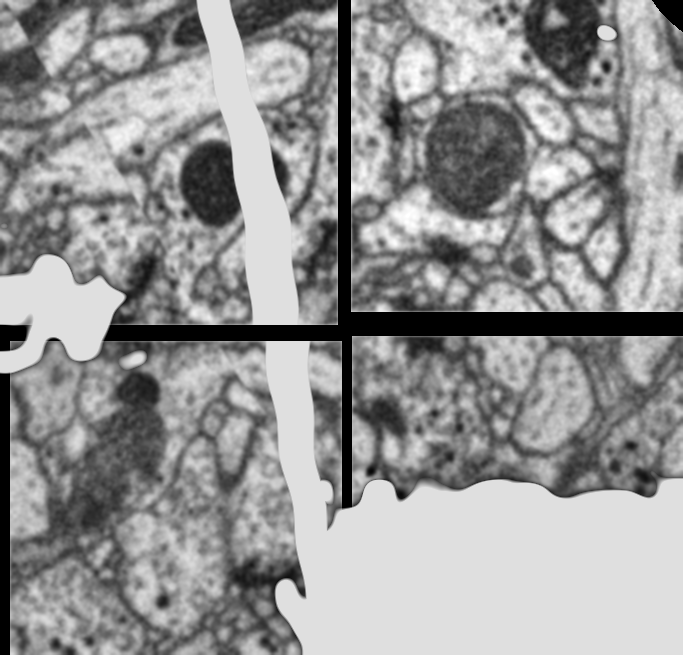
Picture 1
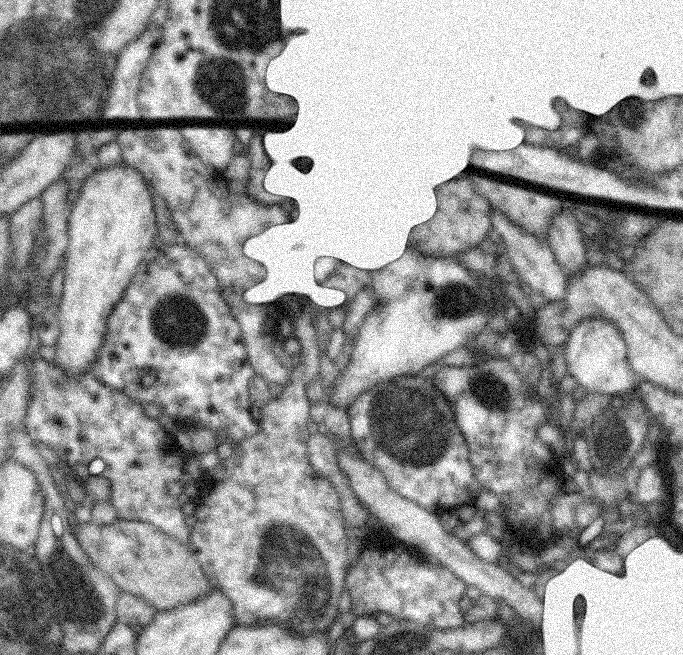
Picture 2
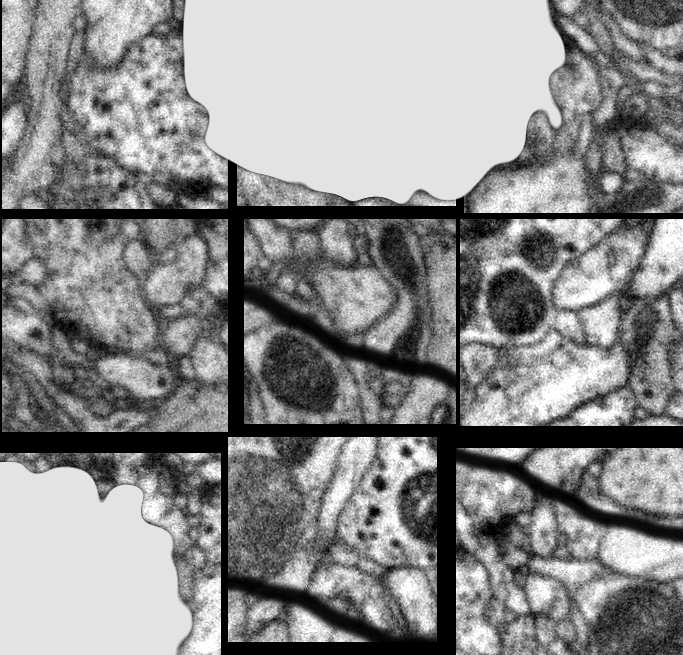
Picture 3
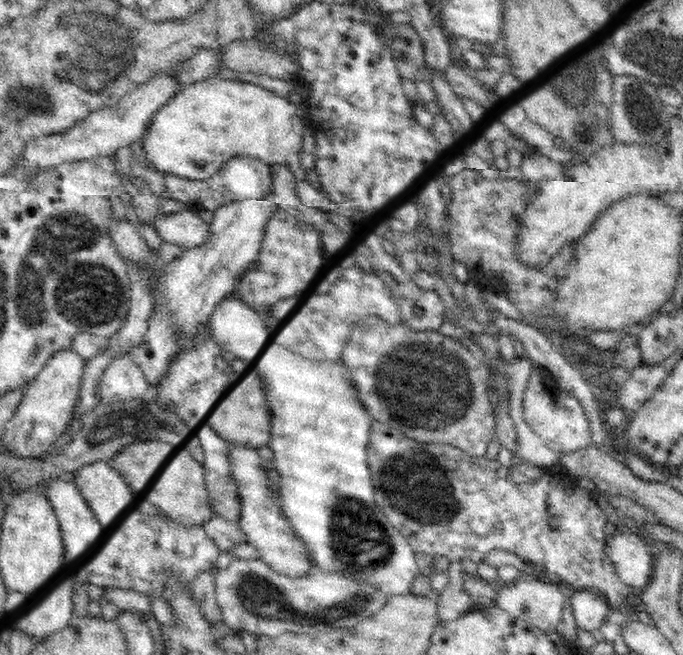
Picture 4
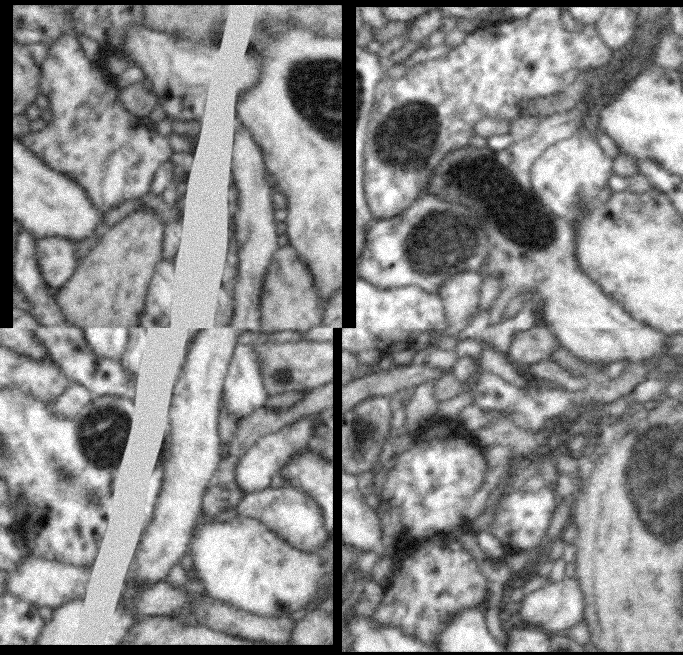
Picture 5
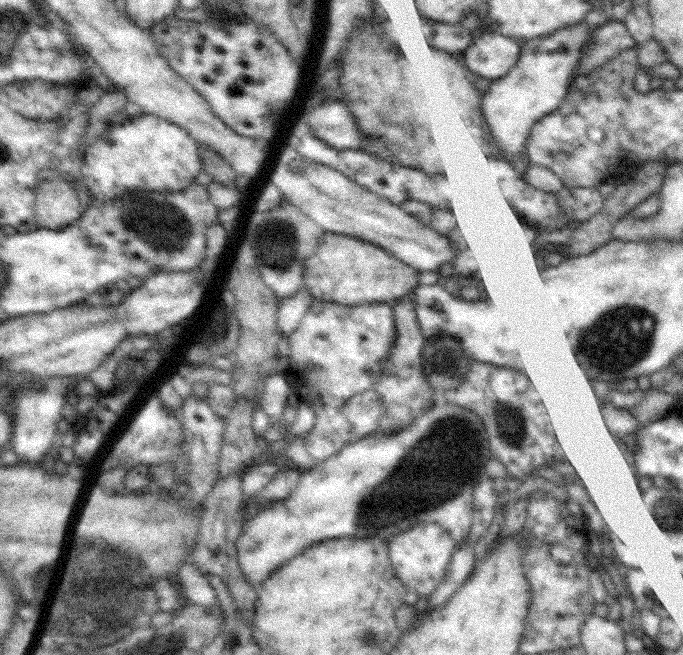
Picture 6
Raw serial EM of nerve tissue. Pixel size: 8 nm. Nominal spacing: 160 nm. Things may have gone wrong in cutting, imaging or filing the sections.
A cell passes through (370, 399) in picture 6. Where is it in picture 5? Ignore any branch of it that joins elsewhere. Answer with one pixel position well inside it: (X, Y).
(460, 296)

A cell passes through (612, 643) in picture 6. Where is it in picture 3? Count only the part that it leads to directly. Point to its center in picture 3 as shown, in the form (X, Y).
(141, 378)

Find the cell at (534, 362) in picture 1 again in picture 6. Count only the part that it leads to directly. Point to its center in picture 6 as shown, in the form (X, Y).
(352, 272)

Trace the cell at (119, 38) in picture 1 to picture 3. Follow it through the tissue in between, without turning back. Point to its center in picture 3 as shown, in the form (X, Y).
(7, 129)

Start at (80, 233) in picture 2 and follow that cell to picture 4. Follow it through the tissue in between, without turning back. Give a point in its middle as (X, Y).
(213, 121)

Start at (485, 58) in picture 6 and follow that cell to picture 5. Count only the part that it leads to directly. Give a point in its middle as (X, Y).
(59, 256)

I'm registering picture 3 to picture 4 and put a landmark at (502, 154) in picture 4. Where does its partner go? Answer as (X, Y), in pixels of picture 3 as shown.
(189, 510)

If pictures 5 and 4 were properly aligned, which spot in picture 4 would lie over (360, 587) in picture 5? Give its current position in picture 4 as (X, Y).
(272, 94)

